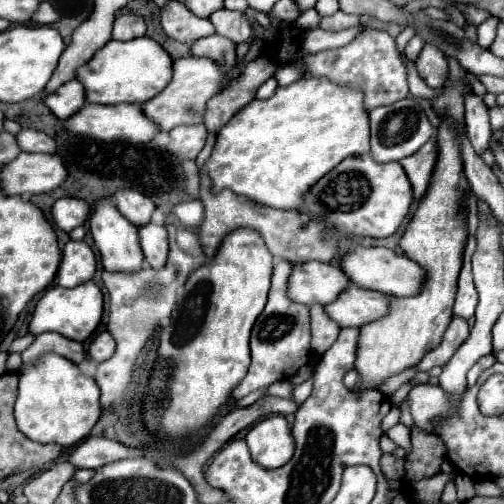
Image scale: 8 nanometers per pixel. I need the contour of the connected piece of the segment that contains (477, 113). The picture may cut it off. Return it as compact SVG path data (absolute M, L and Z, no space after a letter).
M467 94L465 98L465 122L467 122L467 138L471 138L475 154L483 154L489 148L491 126L489 126L489 110L477 94Z

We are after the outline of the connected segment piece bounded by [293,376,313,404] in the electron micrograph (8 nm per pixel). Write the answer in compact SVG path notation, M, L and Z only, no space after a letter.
M311 376L309 380L305 380L303 384L295 386L295 390L293 390L293 398L295 398L295 402L301 404L301 402L311 394L311 390L313 390L313 376Z

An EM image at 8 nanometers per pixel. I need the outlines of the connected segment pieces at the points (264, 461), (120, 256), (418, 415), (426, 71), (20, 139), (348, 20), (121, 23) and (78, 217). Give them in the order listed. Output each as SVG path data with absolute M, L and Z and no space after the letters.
M267 416L249 428L245 442L261 468L281 468L293 456L295 442L285 416Z
M99 200L95 204L95 210L91 214L91 234L95 240L95 246L101 254L101 262L103 268L107 272L137 272L139 268L145 266L143 262L143 250L139 246L139 232L133 224L129 224L119 210L115 208L115 204L111 200Z
M429 383L415 386L409 396L405 398L409 404L409 412L413 416L413 422L421 428L421 430L429 430L431 428L431 420L447 414L447 394L441 390L438 385L431 385Z
M423 46L419 58L415 60L419 76L427 82L431 88L441 88L447 78L447 60L441 50L435 50L435 46Z
M21 130L17 134L17 144L21 146L23 152L45 152L45 154L57 152L55 140L45 132L37 132L37 130Z
M338 10L331 16L325 16L325 18L321 18L319 28L326 31L338 32L360 25L362 25L362 21L359 16L347 14L341 10Z
M123 14L115 20L115 26L113 26L113 38L115 40L133 40L133 38L139 38L145 34L145 22L141 16L135 16L135 14Z
M61 198L53 204L53 220L55 224L65 230L65 232L71 232L73 228L77 226L83 226L85 220L89 218L91 214L91 208L85 200L81 198Z

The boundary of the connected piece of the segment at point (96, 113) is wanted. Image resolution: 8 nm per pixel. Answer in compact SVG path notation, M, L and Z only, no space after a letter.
M85 104L79 112L75 112L71 118L63 120L63 128L77 136L87 136L101 142L113 142L113 140L127 140L131 144L145 144L149 142L159 128L141 112L139 104L115 104L115 106L103 106L103 104Z

